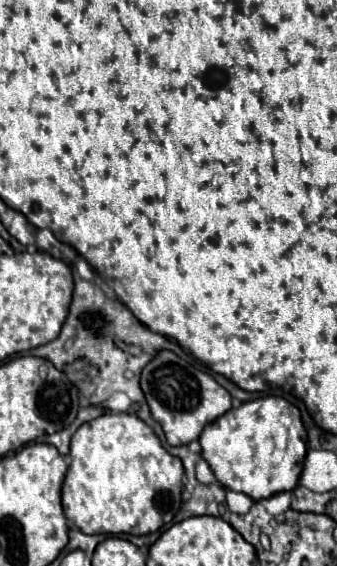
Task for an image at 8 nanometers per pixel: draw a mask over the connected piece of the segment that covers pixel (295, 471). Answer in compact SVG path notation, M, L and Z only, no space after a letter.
M268 395L255 401L241 403L241 407L237 409L229 409L225 415L221 415L203 429L199 443L203 447L203 459L209 463L217 481L223 487L231 491L241 491L249 495L253 501L259 501L281 491L293 491L297 487L307 453L307 431L301 423L301 413L295 405L291 405L283 397Z

